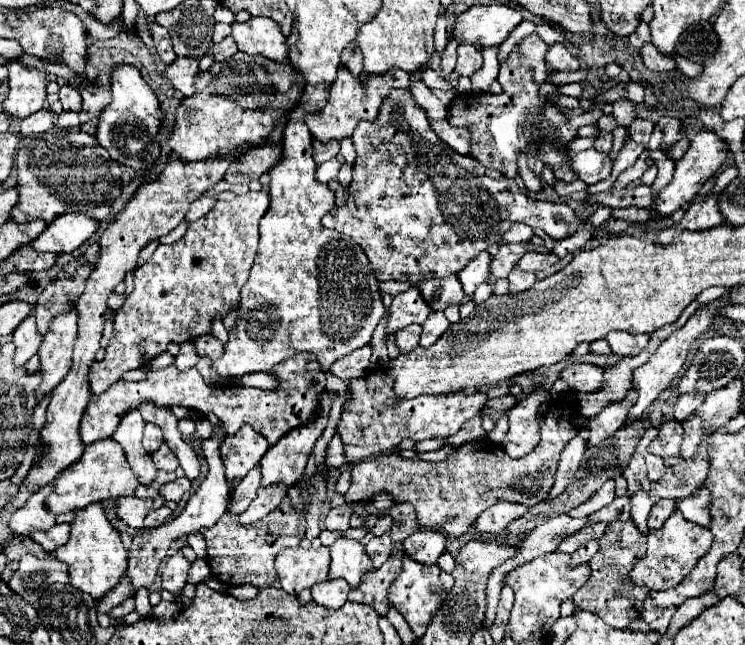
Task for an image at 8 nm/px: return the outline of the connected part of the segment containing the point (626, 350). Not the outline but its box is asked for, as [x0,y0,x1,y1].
[607,331,649,357]

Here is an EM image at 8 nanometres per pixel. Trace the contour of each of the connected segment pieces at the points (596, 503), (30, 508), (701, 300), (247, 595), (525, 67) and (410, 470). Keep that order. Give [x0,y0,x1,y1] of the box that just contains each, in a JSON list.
[[569,479,615,517],[9,485,55,535],[695,287,729,305],[229,584,259,600],[447,33,599,181],[345,405,579,539]]

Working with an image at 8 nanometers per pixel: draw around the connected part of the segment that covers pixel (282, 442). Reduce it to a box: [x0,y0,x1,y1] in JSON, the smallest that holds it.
[261,389,337,487]

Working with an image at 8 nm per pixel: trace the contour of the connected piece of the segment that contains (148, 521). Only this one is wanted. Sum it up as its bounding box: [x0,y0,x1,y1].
[145,507,171,529]

